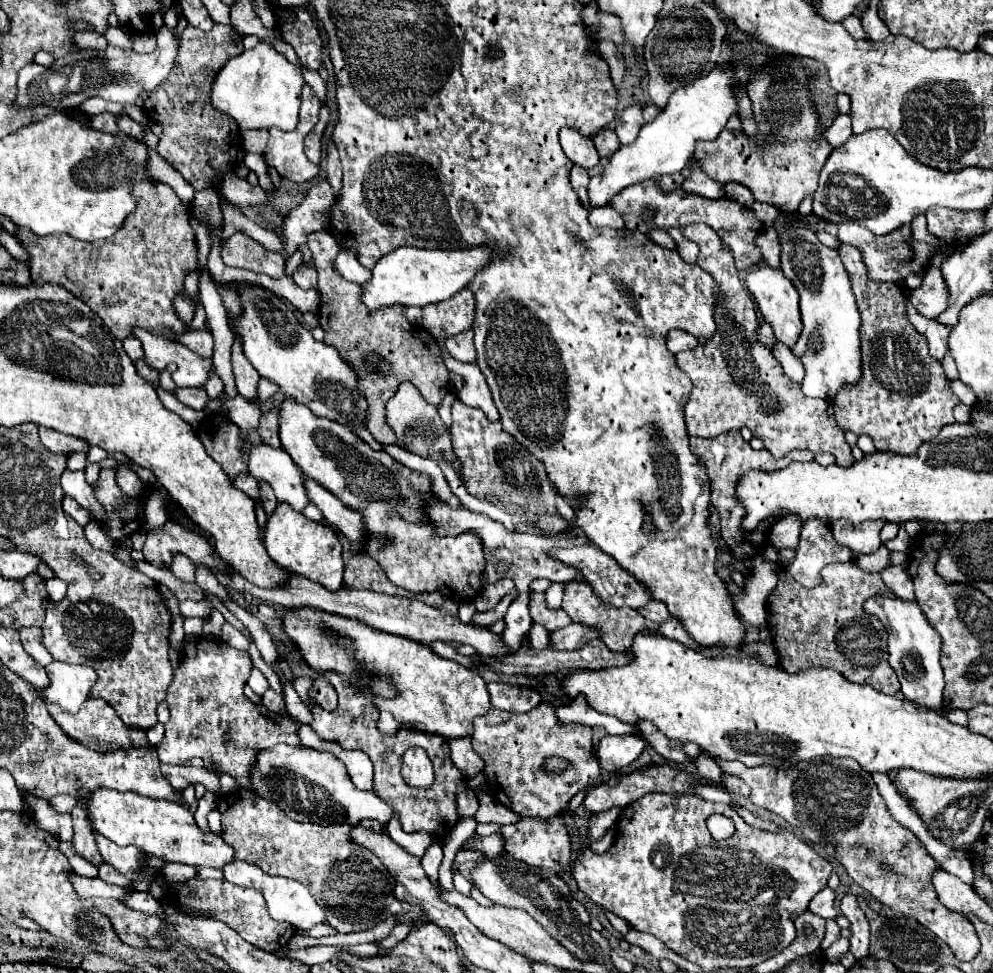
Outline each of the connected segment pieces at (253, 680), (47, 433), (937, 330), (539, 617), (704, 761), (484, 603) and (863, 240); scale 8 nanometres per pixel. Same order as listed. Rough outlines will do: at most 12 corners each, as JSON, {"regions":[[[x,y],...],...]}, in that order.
{"regions":[[[252,668],[248,686],[262,696],[268,690],[268,680],[258,668]],[[38,428],[42,444],[56,454],[88,450],[88,442]],[[908,302],[908,318],[926,336],[930,354],[942,360],[948,350],[950,328],[920,316]],[[530,594],[532,622],[548,632],[570,622],[566,614],[548,608],[544,594]],[[702,754],[694,764],[698,772],[722,786],[722,770],[710,754]],[[503,578],[488,584],[476,598],[478,612],[488,612],[504,594],[514,589],[514,581]],[[856,222],[838,238],[864,254],[872,280],[902,282],[928,270],[936,250],[910,224],[876,236]]]}

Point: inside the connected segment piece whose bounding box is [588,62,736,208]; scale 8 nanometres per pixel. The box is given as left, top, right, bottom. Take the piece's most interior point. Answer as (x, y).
(697, 112)

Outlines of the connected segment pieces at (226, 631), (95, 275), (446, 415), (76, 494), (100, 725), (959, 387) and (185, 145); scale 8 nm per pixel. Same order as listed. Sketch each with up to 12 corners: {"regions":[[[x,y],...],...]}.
{"regions":[[[230,622],[222,624],[222,640],[248,652],[248,640]],[[138,182],[108,240],[18,230],[34,284],[60,284],[124,340],[184,332],[190,208]],[[450,390],[438,406],[442,422],[450,426],[450,408],[456,394]],[[64,470],[60,484],[96,520],[104,516],[84,472]],[[104,700],[76,714],[46,704],[68,738],[96,752],[134,748]],[[954,380],[952,392],[962,404],[974,406],[974,392],[960,380]],[[186,26],[150,92],[158,152],[194,186],[236,168],[240,128],[204,88],[242,52],[232,26]]]}

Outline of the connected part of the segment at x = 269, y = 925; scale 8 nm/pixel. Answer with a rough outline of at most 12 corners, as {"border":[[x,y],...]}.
{"border":[[226,880],[172,886],[190,910],[210,912],[266,952],[286,948],[292,926],[270,918],[258,890]]}

